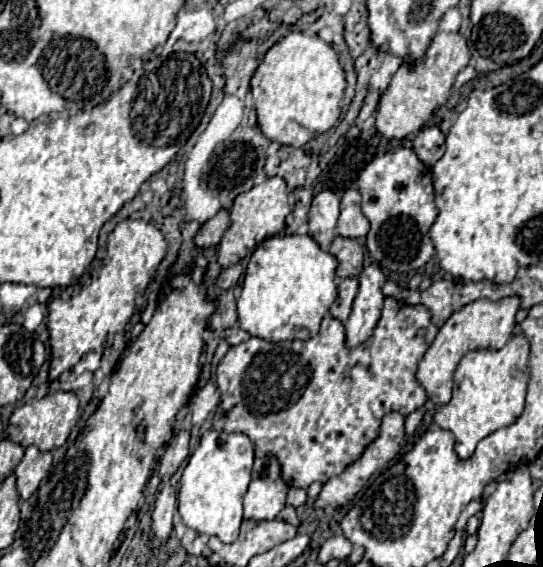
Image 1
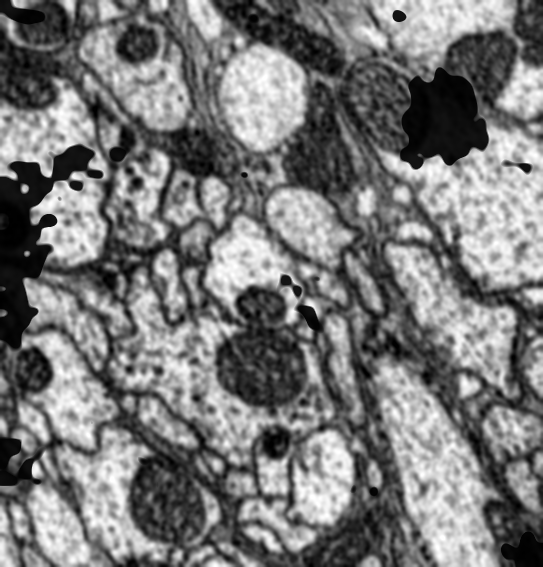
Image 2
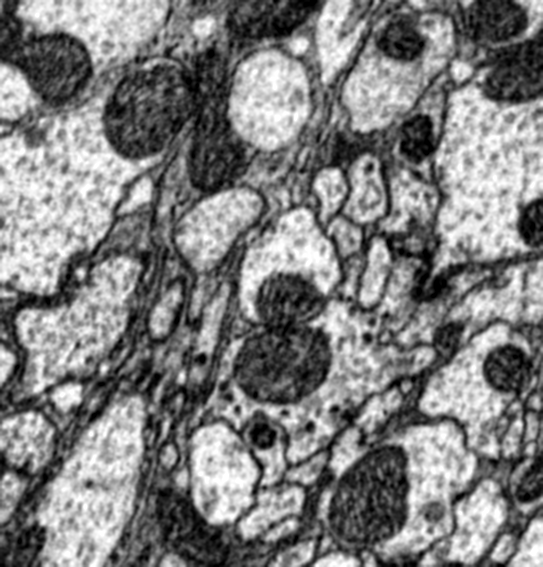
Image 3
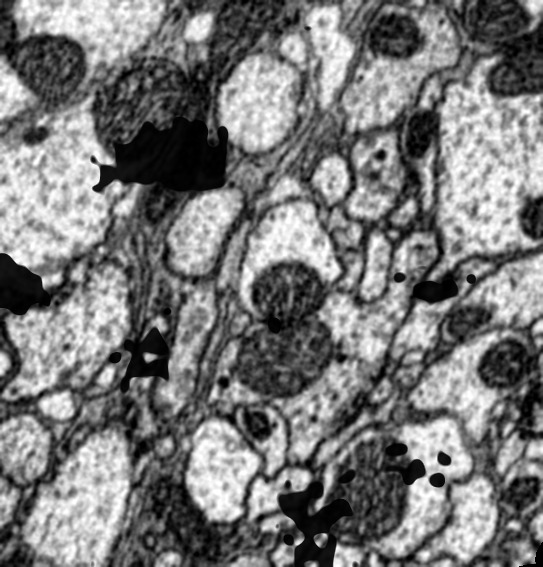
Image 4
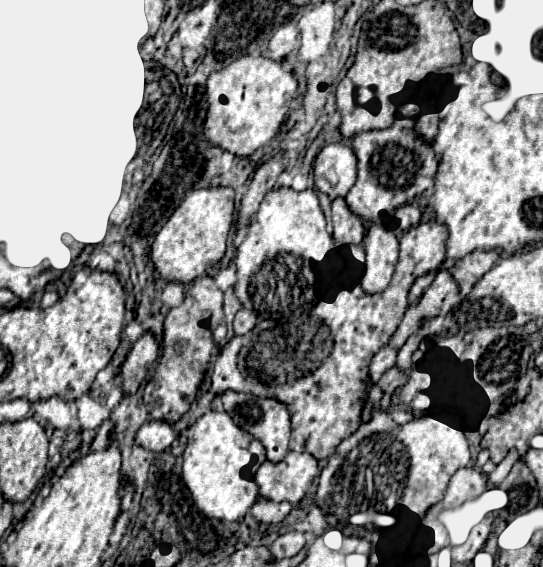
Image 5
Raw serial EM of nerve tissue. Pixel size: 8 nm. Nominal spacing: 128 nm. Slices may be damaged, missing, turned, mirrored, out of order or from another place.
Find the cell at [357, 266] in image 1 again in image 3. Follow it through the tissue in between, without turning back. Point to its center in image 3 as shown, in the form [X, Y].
[348, 237]

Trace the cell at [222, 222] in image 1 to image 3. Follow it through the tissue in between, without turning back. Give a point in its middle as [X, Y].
[159, 320]

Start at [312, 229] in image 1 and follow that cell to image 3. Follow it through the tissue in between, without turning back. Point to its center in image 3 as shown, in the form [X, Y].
[328, 185]

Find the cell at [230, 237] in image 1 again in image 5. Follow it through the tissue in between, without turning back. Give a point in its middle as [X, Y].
[192, 240]

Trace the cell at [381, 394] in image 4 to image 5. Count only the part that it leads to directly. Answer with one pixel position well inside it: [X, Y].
[392, 378]

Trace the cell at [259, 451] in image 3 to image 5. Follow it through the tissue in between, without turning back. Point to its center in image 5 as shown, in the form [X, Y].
[268, 421]

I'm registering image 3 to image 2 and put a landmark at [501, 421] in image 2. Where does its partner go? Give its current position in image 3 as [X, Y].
[41, 421]

